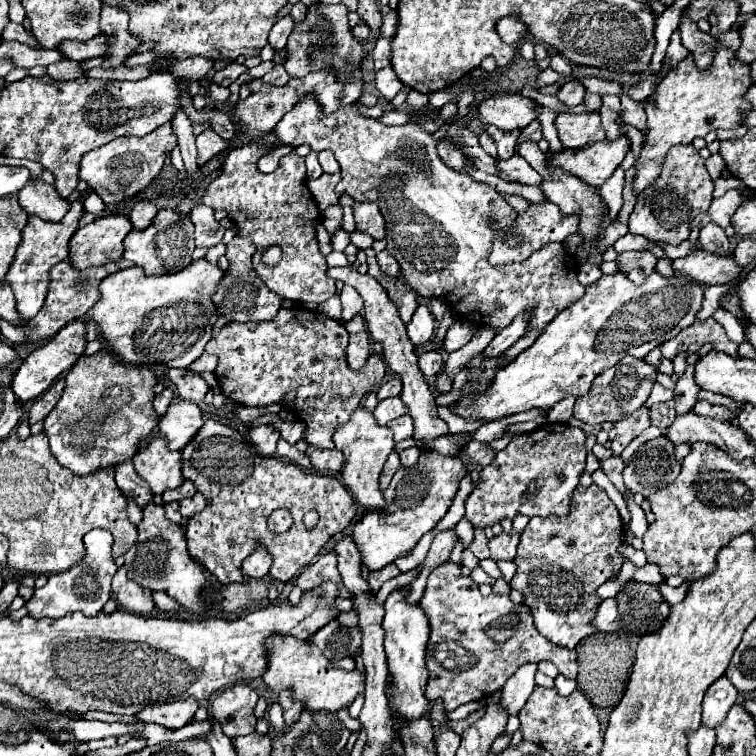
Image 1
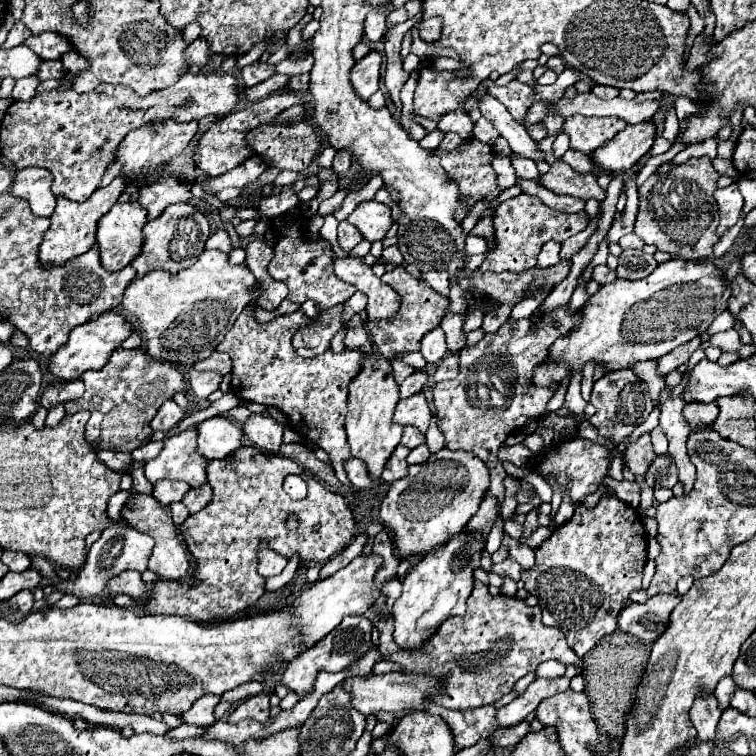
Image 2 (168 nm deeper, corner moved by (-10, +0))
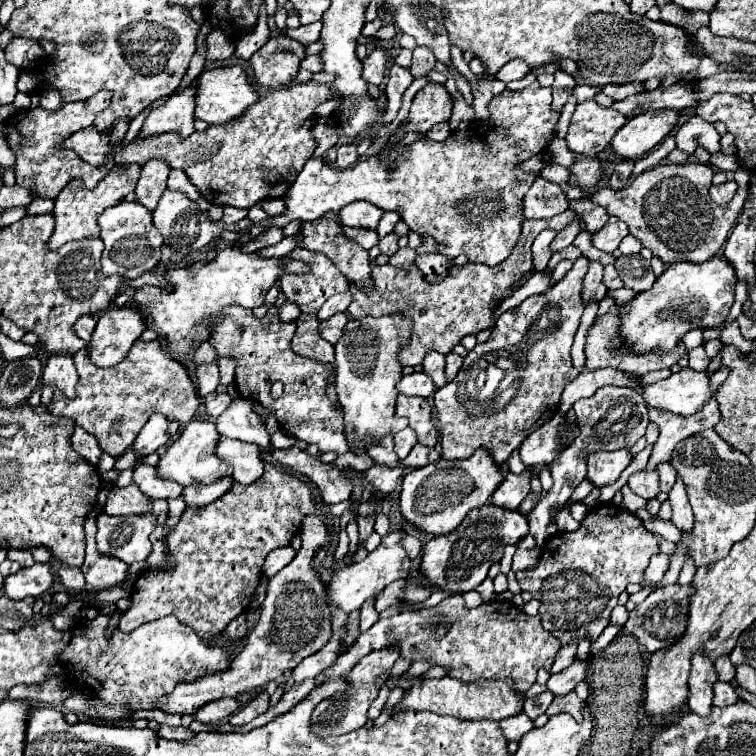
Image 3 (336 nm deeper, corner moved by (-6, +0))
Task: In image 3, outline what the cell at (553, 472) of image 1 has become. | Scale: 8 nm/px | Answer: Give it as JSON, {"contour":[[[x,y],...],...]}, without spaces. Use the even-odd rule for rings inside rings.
{"contour":[[[620,449],[620,451],[596,451],[590,453],[586,457],[586,465],[588,465],[588,475],[586,479],[594,485],[594,487],[604,487],[614,483],[620,473],[628,467],[632,455],[628,449]]]}

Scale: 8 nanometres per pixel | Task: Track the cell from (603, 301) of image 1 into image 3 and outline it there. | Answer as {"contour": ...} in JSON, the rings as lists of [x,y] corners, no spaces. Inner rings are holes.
{"contour":[[[712,257],[704,263],[670,263],[660,277],[656,277],[652,289],[636,293],[634,299],[620,305],[620,329],[622,345],[614,351],[624,353],[652,353],[672,351],[678,341],[696,327],[716,327],[728,315],[734,303],[736,275],[730,263],[722,257]]]}

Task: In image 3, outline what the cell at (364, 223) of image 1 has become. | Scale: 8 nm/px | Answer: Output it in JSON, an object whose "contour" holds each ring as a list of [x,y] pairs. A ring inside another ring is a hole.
{"contour":[[[366,201],[350,203],[350,205],[342,207],[342,211],[338,211],[340,221],[346,227],[364,227],[364,229],[376,229],[382,213],[384,213],[382,209],[378,209]]]}

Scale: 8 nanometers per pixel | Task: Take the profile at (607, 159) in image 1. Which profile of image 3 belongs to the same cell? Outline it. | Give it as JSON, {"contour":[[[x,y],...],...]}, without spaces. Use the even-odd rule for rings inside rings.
{"contour":[[[646,111],[646,115],[636,115],[636,117],[628,119],[612,137],[610,151],[620,159],[632,159],[634,161],[634,159],[642,157],[674,129],[678,115],[680,115],[680,111]]]}

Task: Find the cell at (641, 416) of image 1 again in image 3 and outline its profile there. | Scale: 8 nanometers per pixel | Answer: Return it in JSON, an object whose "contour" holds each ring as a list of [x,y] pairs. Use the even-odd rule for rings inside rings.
{"contour":[[[642,469],[642,471],[634,473],[634,475],[630,475],[630,479],[628,479],[628,487],[630,487],[634,493],[638,493],[640,497],[644,497],[644,499],[652,499],[652,497],[656,497],[658,491],[660,491],[658,471],[656,471],[656,469],[652,469],[652,471]]]}

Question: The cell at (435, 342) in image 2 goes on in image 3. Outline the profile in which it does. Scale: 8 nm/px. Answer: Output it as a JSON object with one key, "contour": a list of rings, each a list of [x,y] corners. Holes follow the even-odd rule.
{"contour":[[[430,349],[426,353],[422,365],[424,365],[424,371],[432,377],[432,381],[434,381],[436,387],[444,387],[446,385],[446,377],[444,377],[444,365],[446,365],[446,361],[444,361],[442,353]]]}

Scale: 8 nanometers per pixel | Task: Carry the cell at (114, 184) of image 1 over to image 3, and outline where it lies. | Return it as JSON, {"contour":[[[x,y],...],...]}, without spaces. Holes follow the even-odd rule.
{"contour":[[[186,87],[180,93],[170,95],[170,99],[154,109],[140,133],[138,139],[146,139],[148,135],[162,135],[162,133],[178,133],[180,139],[186,139],[194,131],[194,87]]]}

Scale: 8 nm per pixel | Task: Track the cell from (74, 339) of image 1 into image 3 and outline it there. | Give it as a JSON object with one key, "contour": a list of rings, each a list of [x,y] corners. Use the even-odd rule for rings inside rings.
{"contour":[[[110,309],[106,311],[92,333],[88,343],[88,357],[98,367],[112,367],[120,363],[132,343],[146,329],[146,321],[136,309]]]}

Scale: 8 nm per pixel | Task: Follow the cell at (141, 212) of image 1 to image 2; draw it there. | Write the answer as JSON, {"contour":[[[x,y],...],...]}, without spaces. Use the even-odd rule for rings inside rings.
{"contour":[[[162,173],[158,179],[154,179],[150,185],[140,189],[138,201],[148,211],[148,219],[156,219],[168,205],[184,201],[188,203],[192,199],[190,189],[182,187],[172,173]]]}

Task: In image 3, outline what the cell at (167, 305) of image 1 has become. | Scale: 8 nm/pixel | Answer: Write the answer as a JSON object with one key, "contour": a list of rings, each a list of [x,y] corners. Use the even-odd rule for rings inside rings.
{"contour":[[[226,247],[216,251],[212,261],[198,261],[188,267],[170,269],[166,273],[166,279],[174,285],[170,293],[156,285],[144,285],[134,293],[132,299],[140,311],[148,313],[154,331],[164,339],[168,353],[188,369],[190,377],[194,377],[194,351],[202,341],[210,339],[212,325],[222,321],[222,309],[234,303],[254,309],[264,303],[264,295],[282,275],[282,267],[288,267],[290,273],[306,271],[306,265],[296,259],[264,259],[256,253],[240,253],[238,249]]]}

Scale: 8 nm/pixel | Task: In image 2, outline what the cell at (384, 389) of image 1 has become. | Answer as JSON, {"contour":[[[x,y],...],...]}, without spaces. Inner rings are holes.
{"contour":[[[416,371],[412,373],[402,385],[400,385],[400,397],[406,399],[406,397],[412,397],[414,393],[420,393],[428,383],[428,373],[424,371]]]}

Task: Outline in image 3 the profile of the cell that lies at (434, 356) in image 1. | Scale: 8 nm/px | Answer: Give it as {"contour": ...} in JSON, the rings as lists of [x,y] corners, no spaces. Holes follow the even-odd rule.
{"contour":[[[448,353],[446,355],[446,379],[452,381],[460,367],[462,367],[462,357],[456,355],[456,353]]]}

